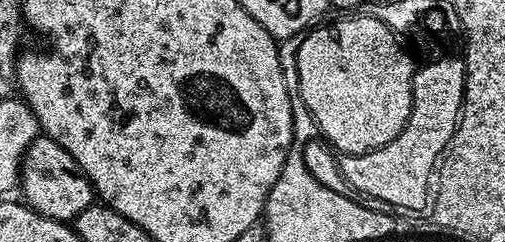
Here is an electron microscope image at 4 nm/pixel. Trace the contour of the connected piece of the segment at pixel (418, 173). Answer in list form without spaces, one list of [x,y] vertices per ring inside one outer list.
[[[404,131],[387,145],[381,146],[381,155],[365,155],[365,159],[349,159],[341,170],[352,190],[358,196],[385,201],[398,212],[415,211],[422,204],[431,203],[431,180],[435,168],[451,141],[453,131]]]

